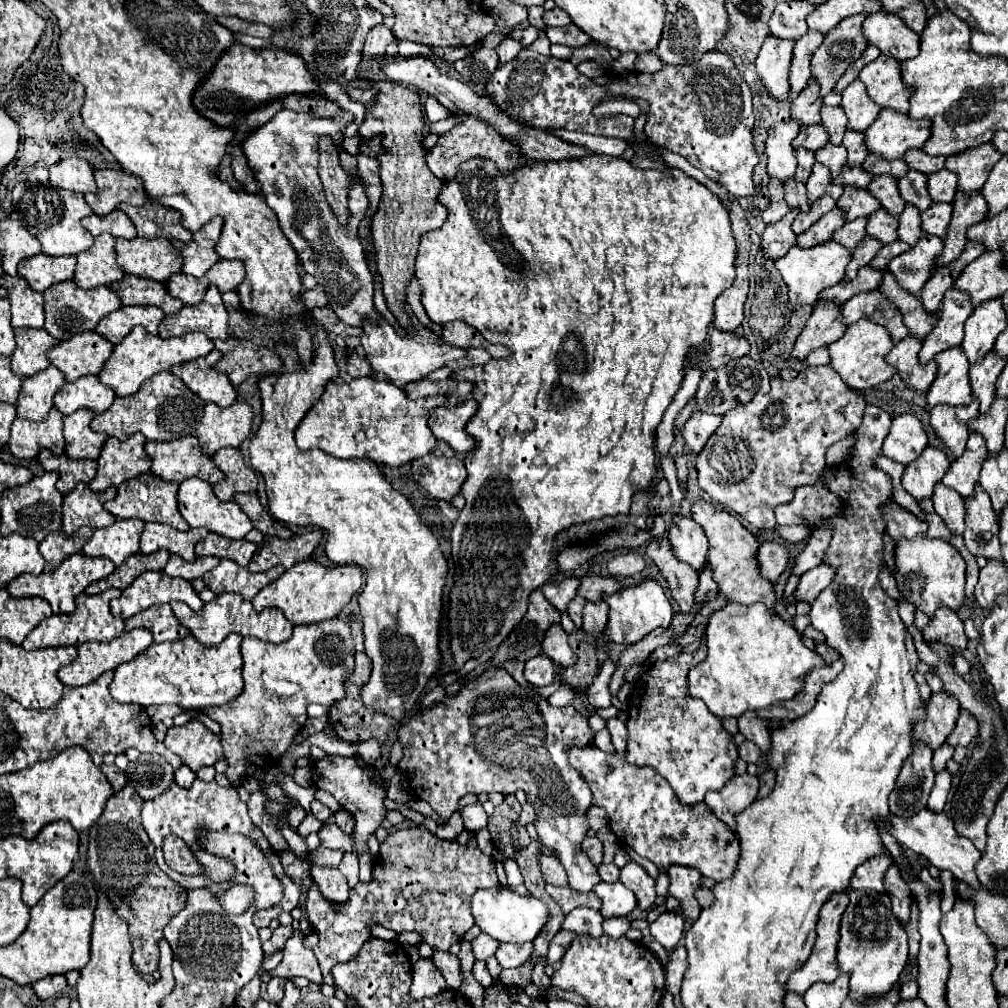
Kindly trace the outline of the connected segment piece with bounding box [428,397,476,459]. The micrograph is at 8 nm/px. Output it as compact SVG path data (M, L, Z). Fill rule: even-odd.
M470 397L464 405L458 405L456 409L434 409L428 421L432 433L438 439L446 441L460 459L464 459L468 453L476 449L476 439L470 433L466 433L466 423L472 417L472 413L476 413L476 401Z

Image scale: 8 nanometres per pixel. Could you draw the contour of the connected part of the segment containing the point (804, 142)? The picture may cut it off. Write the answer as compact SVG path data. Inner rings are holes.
M812 125L808 129L800 129L798 137L792 141L792 147L806 147L810 151L818 151L820 147L824 147L828 143L828 135L824 133L822 125Z

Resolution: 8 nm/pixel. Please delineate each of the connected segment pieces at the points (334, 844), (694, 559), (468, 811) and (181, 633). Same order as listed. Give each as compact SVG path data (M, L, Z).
M322 825L320 829L322 845L328 849L342 849L342 851L354 851L354 835L344 833L338 825Z
M674 517L670 529L666 533L672 553L678 561L688 563L696 573L700 573L708 563L708 541L700 525L696 525L690 517Z
M480 803L464 807L462 809L462 819L464 819L464 829L472 831L472 833L478 833L488 823L488 815L484 813L484 809L482 809Z
M168 603L144 609L144 611L136 613L134 617L126 619L126 631L134 629L134 627L148 627L150 631L154 631L156 643L178 641L188 635L188 629L174 617L174 611L170 609Z

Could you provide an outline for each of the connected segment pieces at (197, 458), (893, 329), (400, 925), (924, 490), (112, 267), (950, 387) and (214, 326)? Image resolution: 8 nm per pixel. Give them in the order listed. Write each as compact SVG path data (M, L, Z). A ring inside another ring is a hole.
M194 435L176 441L148 441L146 453L152 459L152 473L158 477L182 483L188 477L200 477L212 485L224 477L224 473L214 465L212 457L202 453L198 439Z
M880 291L860 293L860 295L852 297L850 301L846 301L840 307L840 311L842 311L842 323L846 327L864 317L864 319L870 319L870 321L886 327L892 343L898 343L900 339L904 339L908 335L908 329L904 329L900 311L892 303L888 303L888 299L884 295L880 295Z
M422 825L392 831L380 845L380 855L372 869L372 881L358 883L350 889L350 897L344 905L322 901L314 883L308 891L306 911L312 931L320 937L314 955L320 963L324 983L334 985L332 967L352 959L360 951L360 945L370 937L370 925L374 923L396 933L416 931L430 947L448 951L450 945L460 943L464 933L474 925L470 913L472 893L496 885L498 877L494 871L494 859L480 853L476 839L468 845L458 845L456 841L436 837Z
M928 447L912 465L906 465L902 485L916 501L922 501L926 497L932 497L936 483L942 481L948 467L948 455L936 447Z
M110 233L96 237L88 251L78 253L78 265L74 281L82 289L94 289L100 285L112 285L124 277L116 263L116 239Z
M960 347L948 349L936 357L938 373L934 383L926 393L926 411L932 411L936 405L966 407L972 403L972 391L968 385L968 359Z
M216 285L208 287L206 297L198 305L184 305L180 313L166 315L160 323L160 337L178 337L188 331L202 331L210 339L228 337L228 311Z

